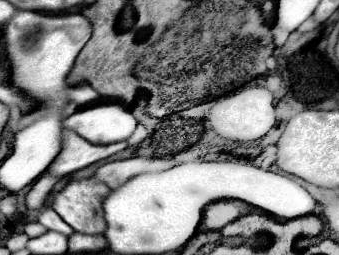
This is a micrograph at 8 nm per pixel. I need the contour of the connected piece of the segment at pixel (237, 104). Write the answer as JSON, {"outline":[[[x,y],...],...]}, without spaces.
{"outline":[[[247,85],[241,89],[235,89],[213,101],[207,121],[217,135],[221,135],[223,139],[229,139],[229,141],[245,143],[245,141],[261,139],[271,127],[277,125],[273,93],[267,91],[265,87],[247,87]]]}

